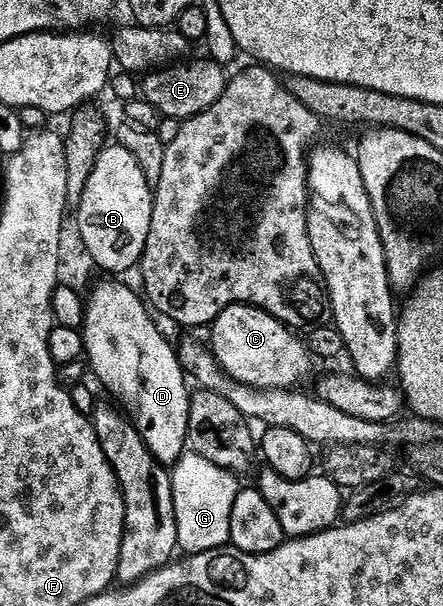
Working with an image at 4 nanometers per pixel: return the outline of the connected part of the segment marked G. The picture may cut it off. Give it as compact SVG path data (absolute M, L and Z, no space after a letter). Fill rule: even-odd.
M186 450L172 467L178 547L188 555L204 554L230 543L230 514L235 496L241 489L240 479L232 471L219 468L206 457Z

